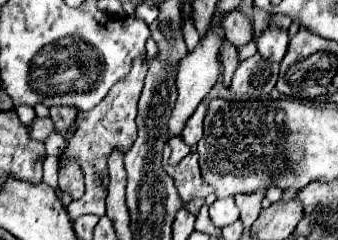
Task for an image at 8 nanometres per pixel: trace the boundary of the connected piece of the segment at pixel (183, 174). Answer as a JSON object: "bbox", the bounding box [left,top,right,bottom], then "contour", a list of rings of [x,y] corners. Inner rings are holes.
{"bbox":[162,145,212,204],"contour":[[[169,145],[164,146],[162,156],[162,166],[176,184],[176,190],[182,198],[184,204],[188,204],[194,198],[206,198],[212,192],[212,186],[206,186],[204,182],[200,182],[200,168],[198,168],[198,156],[196,154],[188,154],[186,158],[182,158],[178,164],[169,164],[168,160],[171,155]]]}

